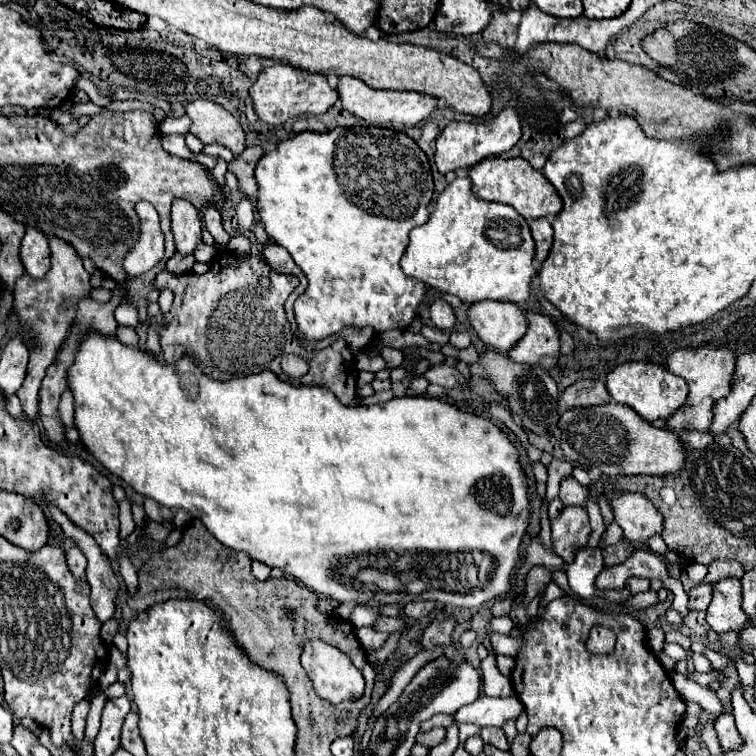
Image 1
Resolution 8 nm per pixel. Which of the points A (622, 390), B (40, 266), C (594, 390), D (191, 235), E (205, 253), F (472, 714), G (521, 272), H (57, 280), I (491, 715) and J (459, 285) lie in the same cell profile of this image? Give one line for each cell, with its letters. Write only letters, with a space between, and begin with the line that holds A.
A
B
C
D
E
F I
G J
H

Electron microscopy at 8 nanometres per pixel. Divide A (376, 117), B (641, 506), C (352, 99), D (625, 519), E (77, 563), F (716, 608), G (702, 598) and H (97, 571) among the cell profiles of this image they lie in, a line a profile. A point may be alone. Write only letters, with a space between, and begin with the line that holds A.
A C
B D
E
F
G
H

